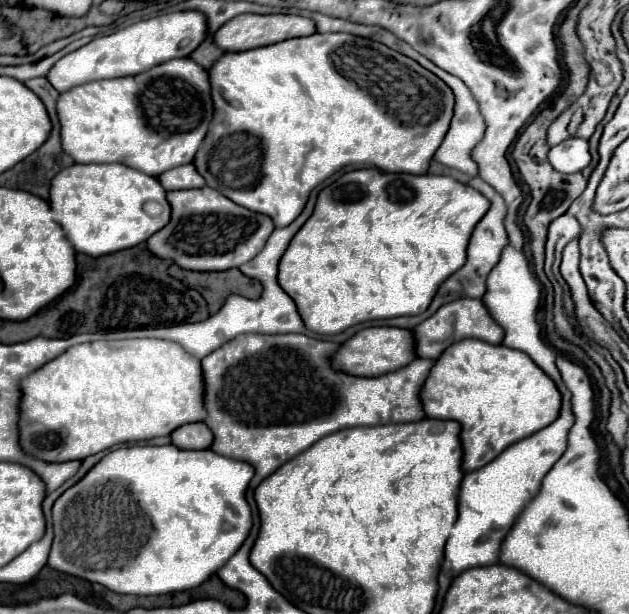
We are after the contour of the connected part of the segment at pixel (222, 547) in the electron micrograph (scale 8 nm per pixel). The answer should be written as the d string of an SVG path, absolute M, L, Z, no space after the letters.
M130 446L106 454L88 474L70 486L52 506L52 520L58 524L62 508L70 504L70 496L94 480L126 480L138 492L138 504L146 504L146 516L154 520L154 536L150 544L138 544L138 552L126 560L126 568L106 568L106 572L86 572L78 564L70 564L58 548L50 552L48 566L88 582L98 582L112 592L150 592L134 596L156 596L182 592L172 588L196 588L206 582L230 556L242 546L250 528L252 512L244 498L246 488L254 476L254 466L220 456L212 450L180 450L176 446Z

